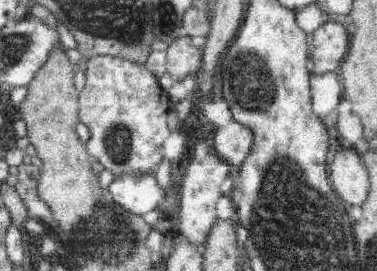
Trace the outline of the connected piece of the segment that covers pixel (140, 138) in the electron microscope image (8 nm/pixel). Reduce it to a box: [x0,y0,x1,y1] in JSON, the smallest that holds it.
[79,54,172,177]

